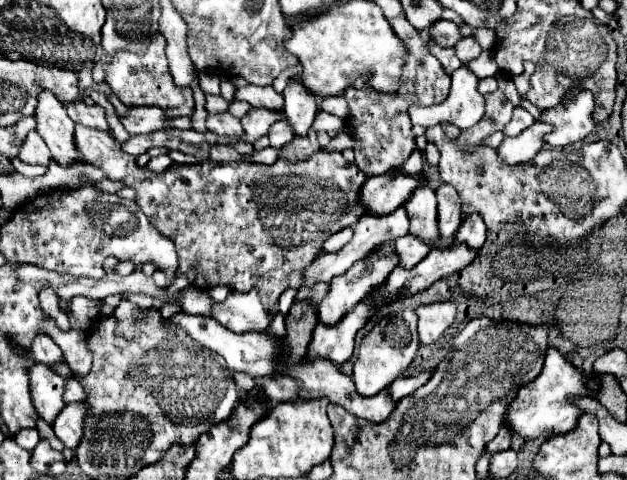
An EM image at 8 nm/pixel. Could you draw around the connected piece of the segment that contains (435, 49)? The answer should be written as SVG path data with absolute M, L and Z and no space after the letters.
M429 43L429 51L441 61L443 71L445 71L447 75L451 75L455 69L459 69L459 67L463 65L463 63L457 59L457 55L455 55L453 49L443 49L443 47L435 45L435 43Z

